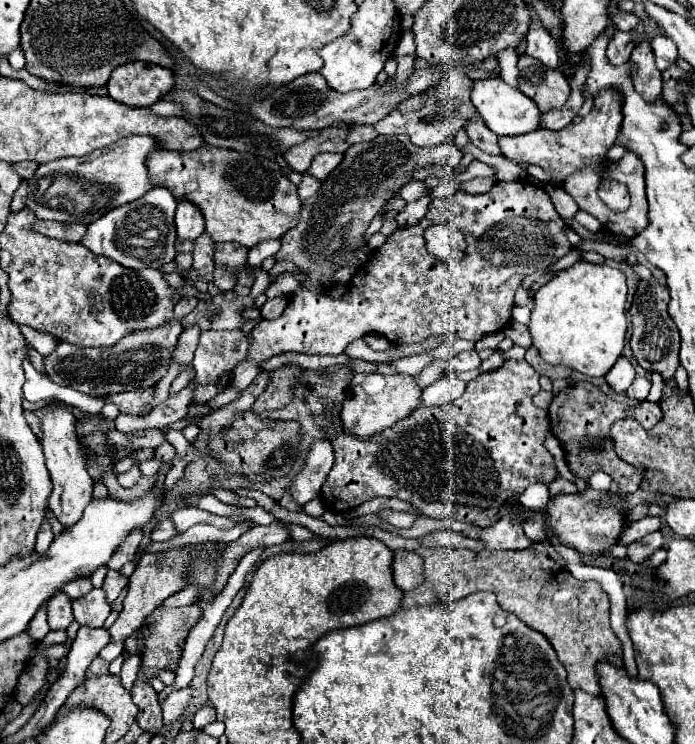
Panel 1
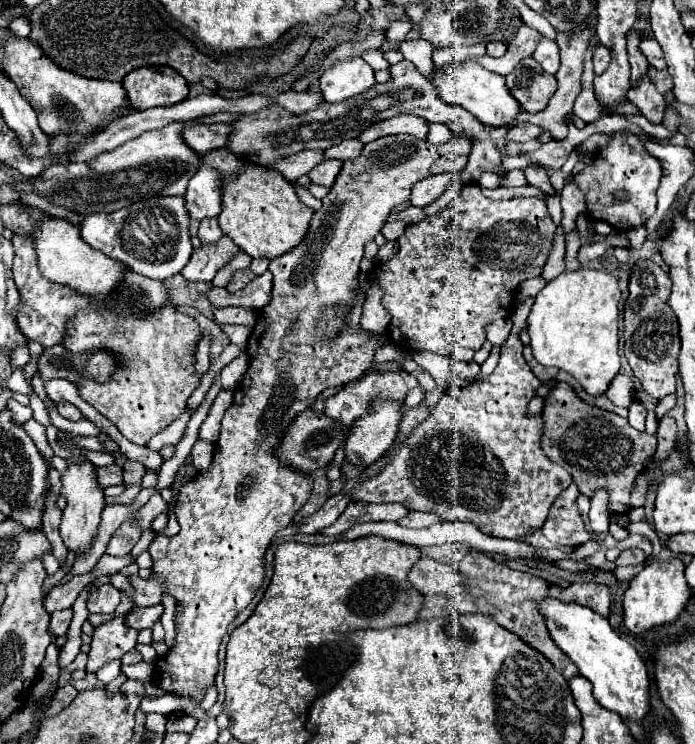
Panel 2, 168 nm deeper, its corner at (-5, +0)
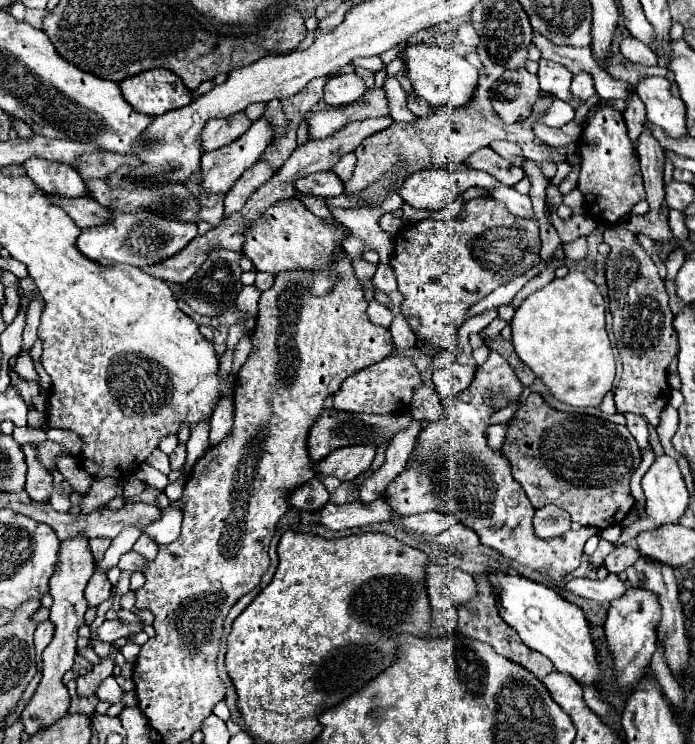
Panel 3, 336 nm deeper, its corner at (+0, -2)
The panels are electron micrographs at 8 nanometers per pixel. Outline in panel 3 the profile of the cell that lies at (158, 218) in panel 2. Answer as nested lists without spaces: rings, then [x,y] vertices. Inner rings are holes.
[[[151,210],[137,212],[113,212],[109,224],[99,224],[97,228],[81,230],[77,248],[91,260],[99,264],[131,264],[137,268],[147,268],[159,264],[179,250],[183,250],[189,240],[197,236],[197,224],[177,218],[167,218],[165,214],[155,214]]]

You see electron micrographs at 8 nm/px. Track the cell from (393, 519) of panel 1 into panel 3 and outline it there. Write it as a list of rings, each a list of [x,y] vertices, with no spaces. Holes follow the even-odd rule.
[[[423,512],[403,518],[403,528],[417,534],[441,534],[453,524],[457,524],[457,518],[443,512]]]

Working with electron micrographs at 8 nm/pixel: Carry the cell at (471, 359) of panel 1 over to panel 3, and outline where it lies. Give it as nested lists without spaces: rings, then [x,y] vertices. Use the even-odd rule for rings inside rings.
[[[449,364],[437,372],[433,372],[433,384],[441,400],[455,396],[469,388],[473,382],[475,368],[473,366],[463,366],[463,364]]]

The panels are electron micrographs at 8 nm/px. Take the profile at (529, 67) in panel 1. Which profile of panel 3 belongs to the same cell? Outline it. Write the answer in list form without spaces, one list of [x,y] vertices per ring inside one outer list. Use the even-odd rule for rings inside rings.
[[[525,68],[503,72],[491,90],[493,108],[507,124],[525,120],[531,114],[535,100],[541,96],[537,76]]]

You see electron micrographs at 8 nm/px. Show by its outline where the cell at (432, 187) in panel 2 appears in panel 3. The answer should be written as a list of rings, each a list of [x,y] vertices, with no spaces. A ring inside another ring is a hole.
[[[433,168],[411,174],[399,188],[399,196],[413,208],[443,210],[451,200],[455,200],[467,188],[477,186],[491,190],[493,176],[481,170],[449,170]]]

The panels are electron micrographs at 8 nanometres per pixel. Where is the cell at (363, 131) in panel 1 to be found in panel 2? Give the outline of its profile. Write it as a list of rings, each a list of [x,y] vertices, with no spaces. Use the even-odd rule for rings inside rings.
[[[352,138],[352,140],[344,140],[344,142],[340,142],[340,144],[324,150],[324,160],[336,158],[336,160],[346,162],[346,160],[352,160],[352,158],[360,156],[360,152],[362,152],[362,142],[358,142],[356,138]]]

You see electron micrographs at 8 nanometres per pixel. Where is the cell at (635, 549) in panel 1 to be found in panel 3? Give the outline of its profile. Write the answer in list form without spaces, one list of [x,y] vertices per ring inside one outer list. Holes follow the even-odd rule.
[[[617,546],[607,558],[605,558],[605,566],[609,572],[613,574],[621,574],[623,570],[627,570],[629,566],[633,566],[637,560],[639,560],[639,552],[637,548],[631,548],[631,546]]]

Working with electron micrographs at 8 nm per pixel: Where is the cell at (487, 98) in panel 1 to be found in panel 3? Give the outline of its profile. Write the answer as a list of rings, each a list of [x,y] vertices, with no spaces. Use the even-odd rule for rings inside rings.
[[[405,46],[401,50],[401,58],[407,64],[407,74],[413,82],[413,90],[419,98],[427,100],[431,106],[455,106],[463,108],[473,100],[479,84],[479,72],[475,66],[471,66],[463,56],[455,54],[453,50],[445,50],[439,46]]]

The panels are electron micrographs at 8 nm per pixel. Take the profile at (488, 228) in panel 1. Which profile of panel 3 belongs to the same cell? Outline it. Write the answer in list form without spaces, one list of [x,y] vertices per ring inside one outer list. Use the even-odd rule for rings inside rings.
[[[489,196],[465,202],[461,208],[461,218],[457,220],[423,220],[407,224],[395,236],[395,250],[391,258],[391,268],[397,276],[397,290],[405,298],[401,312],[407,318],[419,320],[417,336],[435,344],[439,352],[459,350],[457,330],[469,318],[469,308],[501,284],[507,284],[515,276],[539,264],[539,250],[539,220],[535,216],[529,220],[517,220],[517,216],[513,216],[499,200]]]

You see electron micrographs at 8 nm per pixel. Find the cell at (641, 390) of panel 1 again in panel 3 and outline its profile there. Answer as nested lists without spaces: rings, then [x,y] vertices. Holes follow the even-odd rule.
[[[627,414],[625,418],[627,418],[627,428],[629,428],[629,432],[633,434],[633,438],[635,438],[637,444],[639,444],[639,448],[643,450],[643,448],[647,446],[647,442],[649,442],[649,434],[647,434],[645,418],[641,418],[641,416],[633,416],[633,414]]]

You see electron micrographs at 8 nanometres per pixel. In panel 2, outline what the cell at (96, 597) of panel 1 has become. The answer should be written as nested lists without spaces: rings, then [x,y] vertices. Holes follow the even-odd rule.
[[[102,584],[90,590],[90,596],[88,596],[90,612],[112,614],[118,604],[120,604],[120,590],[116,590],[112,584]]]

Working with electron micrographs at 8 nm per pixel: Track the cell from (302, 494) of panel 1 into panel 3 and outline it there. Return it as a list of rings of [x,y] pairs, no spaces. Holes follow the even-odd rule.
[[[389,356],[353,376],[349,376],[339,392],[333,396],[333,408],[341,412],[367,412],[367,414],[395,414],[395,412],[407,412],[411,404],[413,392],[421,386],[419,370],[415,368],[411,358],[403,356]]]

